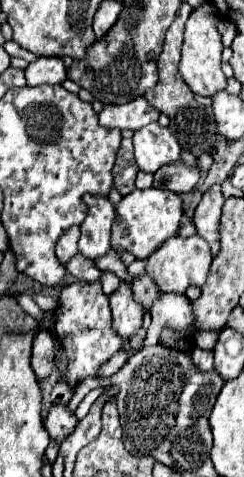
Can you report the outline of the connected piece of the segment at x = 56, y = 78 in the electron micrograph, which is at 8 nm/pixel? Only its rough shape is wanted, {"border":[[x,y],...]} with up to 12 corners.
{"border":[[55,56],[25,68],[27,86],[63,84],[67,70]]}

